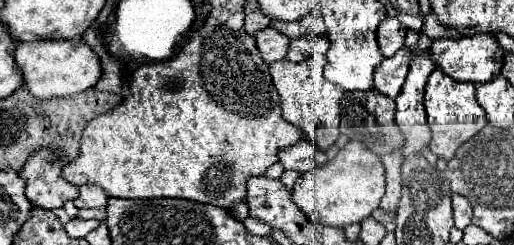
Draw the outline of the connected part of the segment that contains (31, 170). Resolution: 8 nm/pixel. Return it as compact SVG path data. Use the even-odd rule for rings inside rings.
M40 148L32 152L32 156L26 160L24 168L20 170L20 176L26 180L26 196L34 206L56 210L62 208L64 202L78 198L78 188L74 188L70 182L62 178L62 168L64 168L64 156L60 156L54 148Z

